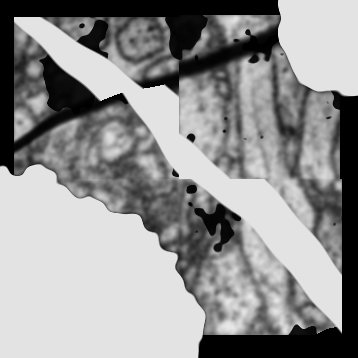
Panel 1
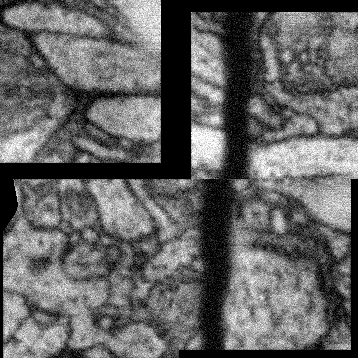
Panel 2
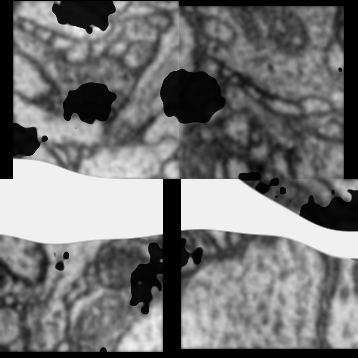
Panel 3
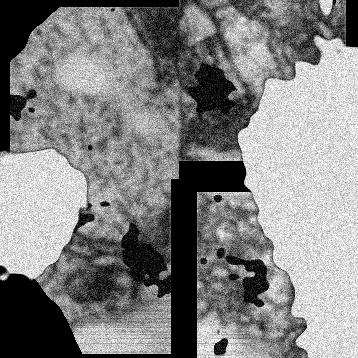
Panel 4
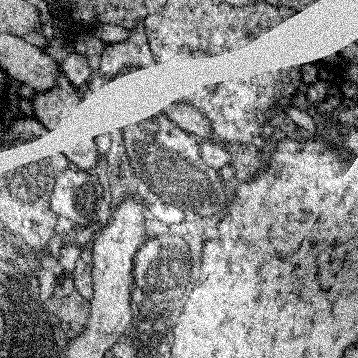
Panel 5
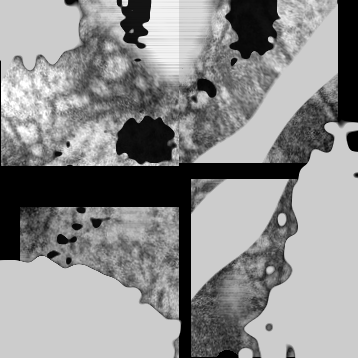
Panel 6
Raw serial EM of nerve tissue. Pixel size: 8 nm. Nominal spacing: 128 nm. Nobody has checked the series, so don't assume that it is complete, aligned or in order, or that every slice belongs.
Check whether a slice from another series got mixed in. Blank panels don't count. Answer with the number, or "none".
none

